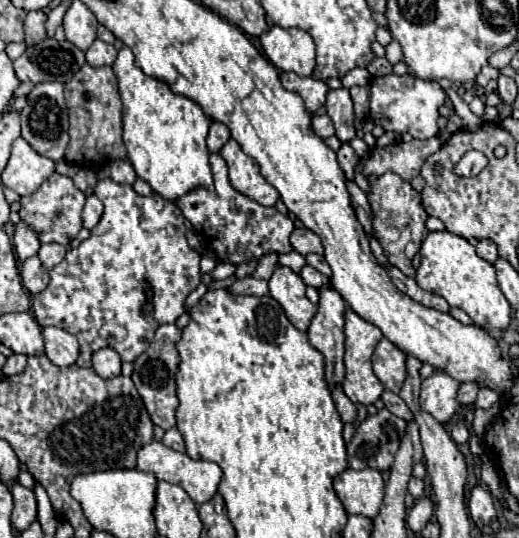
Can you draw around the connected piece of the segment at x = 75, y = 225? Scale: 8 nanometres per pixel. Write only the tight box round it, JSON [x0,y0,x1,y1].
[20,174,86,246]

